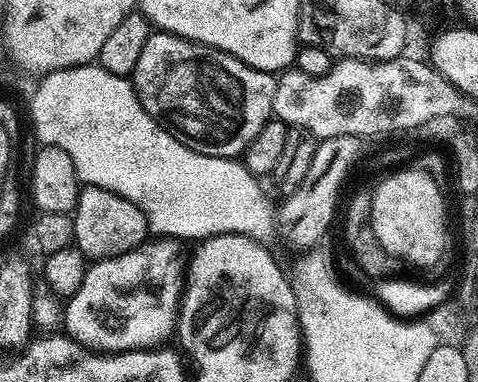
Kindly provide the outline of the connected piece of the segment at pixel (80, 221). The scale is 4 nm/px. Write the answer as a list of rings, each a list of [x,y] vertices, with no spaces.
[[[80,187],[79,200],[73,211],[75,222],[75,243],[88,261],[108,260],[125,254],[148,239],[147,219],[133,202],[121,198],[104,188]]]

